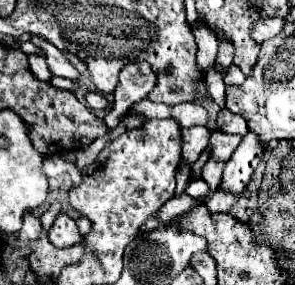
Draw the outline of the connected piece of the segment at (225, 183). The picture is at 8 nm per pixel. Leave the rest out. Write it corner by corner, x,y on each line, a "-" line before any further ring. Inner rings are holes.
248,132
242,138
236,152
232,154
230,162
224,166
224,176
222,176
220,188
240,194
246,188
246,184
250,182
250,176
256,170
260,158
262,158
262,152
264,152
264,148
258,144
256,134

